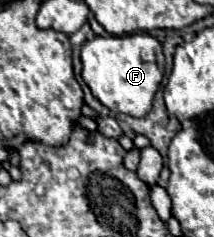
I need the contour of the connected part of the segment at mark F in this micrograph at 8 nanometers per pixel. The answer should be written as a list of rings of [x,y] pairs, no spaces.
[[[149,33],[121,37],[95,37],[81,47],[81,77],[107,109],[131,117],[143,117],[151,111],[153,97],[163,79],[165,57],[161,43]]]

